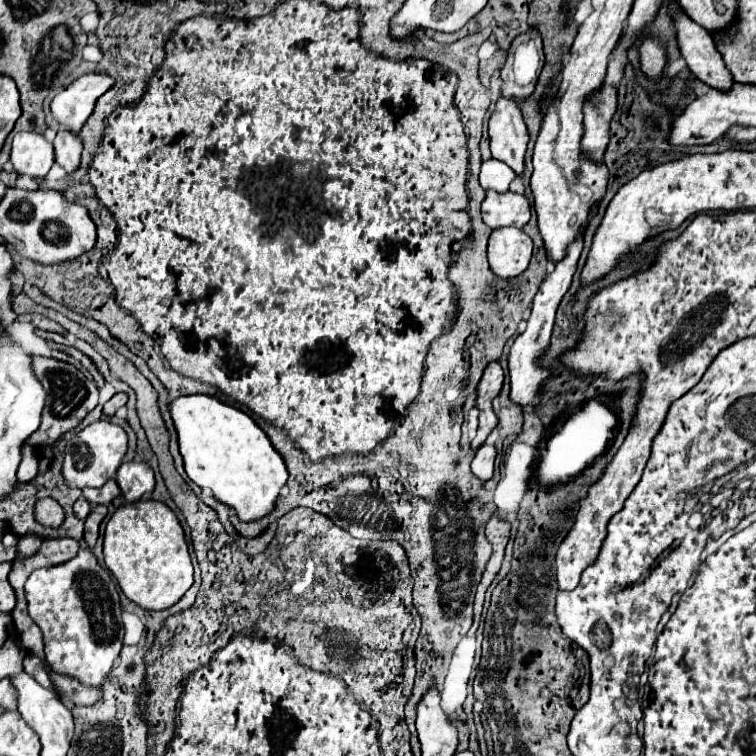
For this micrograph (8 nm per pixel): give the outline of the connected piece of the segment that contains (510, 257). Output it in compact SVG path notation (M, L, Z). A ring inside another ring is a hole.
M499 227L489 237L489 265L491 271L501 279L521 275L531 261L531 253L533 241L523 229Z

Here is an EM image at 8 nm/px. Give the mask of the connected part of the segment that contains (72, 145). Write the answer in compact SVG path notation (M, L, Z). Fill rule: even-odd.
M59 129L55 137L55 161L67 171L73 173L79 167L81 159L81 139L75 133L69 133L67 129Z

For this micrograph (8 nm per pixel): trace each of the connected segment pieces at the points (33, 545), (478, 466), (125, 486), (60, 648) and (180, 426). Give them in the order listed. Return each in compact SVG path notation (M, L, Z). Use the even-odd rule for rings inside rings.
M25 535L19 539L19 553L17 553L17 559L19 557L29 557L31 553L37 551L37 547L41 545L41 539L37 535Z
M481 445L481 449L477 449L477 455L471 463L473 473L481 479L481 481L489 481L493 477L493 467L495 467L495 455L497 449L493 445Z
M129 461L129 463L121 463L117 469L117 483L121 487L123 497L131 503L131 501L141 501L141 499L149 499L155 487L155 475L153 469L147 463L137 463L137 461Z
M81 547L73 559L33 571L25 583L25 597L29 615L45 637L47 665L85 685L101 685L123 647L125 631L115 581L97 563L93 551Z
M181 395L169 403L169 411L179 435L185 471L195 485L209 487L215 499L237 511L241 521L255 521L273 511L289 473L283 457L247 413L209 395Z

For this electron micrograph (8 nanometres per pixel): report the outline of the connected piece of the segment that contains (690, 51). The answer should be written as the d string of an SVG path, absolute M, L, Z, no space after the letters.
M677 5L671 9L671 13L675 17L679 49L691 73L713 89L731 89L733 77L725 67L721 53L717 53L713 37L709 37L709 33L693 19L689 19Z

